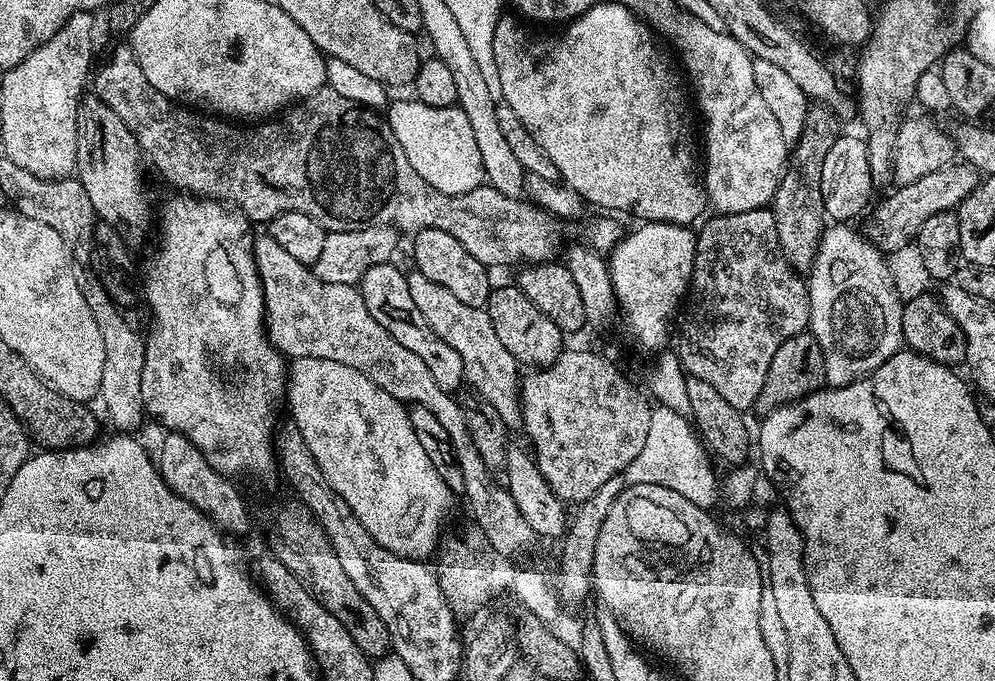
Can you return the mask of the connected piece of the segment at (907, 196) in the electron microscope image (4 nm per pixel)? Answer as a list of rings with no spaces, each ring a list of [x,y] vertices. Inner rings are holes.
[[[945,166],[934,174],[926,174],[926,178],[918,178],[918,182],[897,187],[896,193],[875,205],[876,213],[868,224],[867,239],[881,252],[891,254],[900,252],[908,243],[917,239],[920,227],[928,218],[943,212],[959,209],[960,203],[973,192],[978,183],[978,176],[968,166]]]

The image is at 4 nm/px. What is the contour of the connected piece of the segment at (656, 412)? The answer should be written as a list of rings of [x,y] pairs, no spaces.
[[[663,406],[653,407],[650,414],[650,430],[646,433],[646,442],[634,462],[622,473],[628,484],[657,484],[666,486],[682,498],[690,498],[705,510],[711,509],[712,503],[718,500],[718,476],[708,461],[710,452],[702,443],[689,417],[679,416],[674,410]]]

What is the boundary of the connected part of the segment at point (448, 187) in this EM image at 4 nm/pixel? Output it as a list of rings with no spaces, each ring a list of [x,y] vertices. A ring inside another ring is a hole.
[[[415,98],[409,100],[409,104],[404,100],[396,105],[393,103],[387,109],[386,119],[396,143],[406,150],[410,166],[414,166],[418,175],[442,194],[457,196],[481,187],[485,183],[482,154],[478,154],[478,141],[464,111],[458,106],[439,108],[421,104]]]

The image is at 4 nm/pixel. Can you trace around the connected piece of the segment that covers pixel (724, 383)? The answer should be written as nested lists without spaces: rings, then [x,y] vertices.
[[[771,207],[748,210],[742,214],[710,216],[699,225],[700,232],[698,228],[695,233],[696,257],[690,295],[686,300],[688,313],[680,328],[678,355],[680,365],[688,376],[714,386],[714,390],[718,390],[718,394],[722,394],[730,406],[744,414],[747,408],[755,409],[756,399],[762,394],[762,386],[766,386],[766,374],[770,374],[770,362],[774,362],[774,354],[778,354],[782,342],[808,328],[808,285],[801,273],[795,272],[782,254],[778,226]]]

